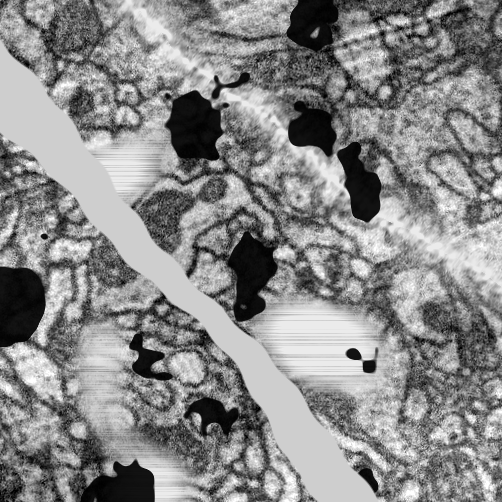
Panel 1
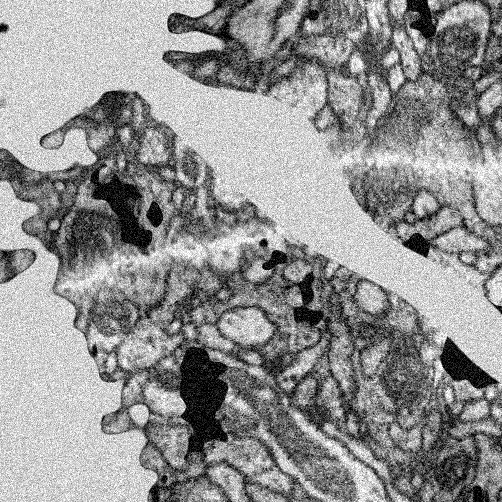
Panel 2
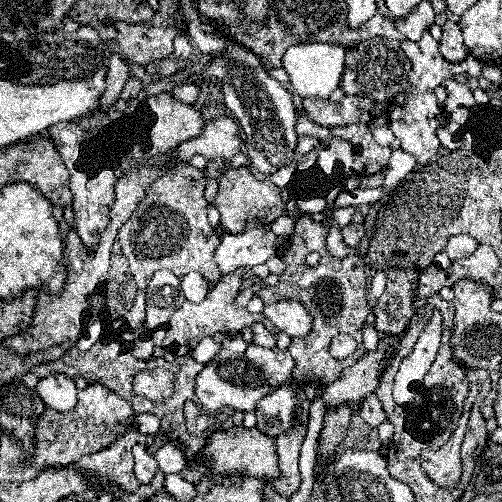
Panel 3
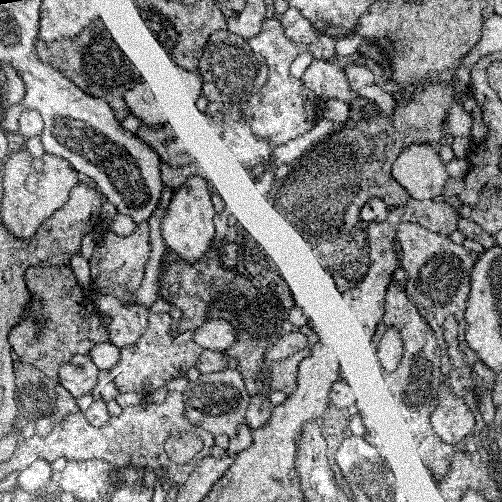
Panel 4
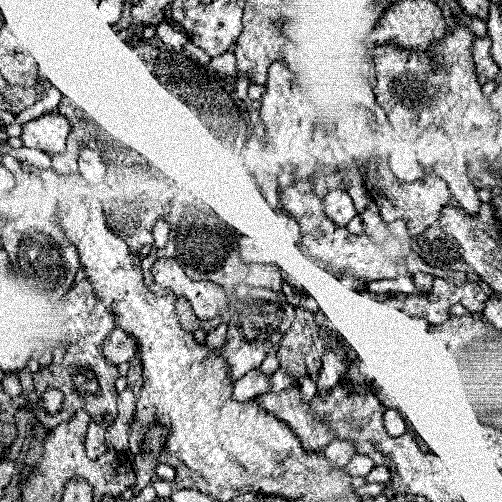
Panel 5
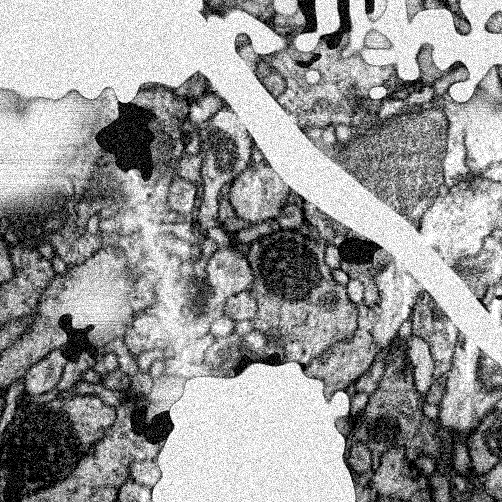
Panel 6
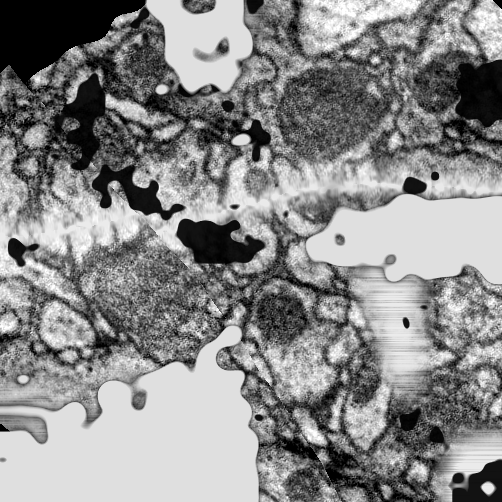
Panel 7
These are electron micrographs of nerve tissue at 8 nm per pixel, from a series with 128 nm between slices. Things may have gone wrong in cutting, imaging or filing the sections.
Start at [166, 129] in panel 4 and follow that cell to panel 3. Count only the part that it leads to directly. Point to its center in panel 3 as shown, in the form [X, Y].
[352, 109]

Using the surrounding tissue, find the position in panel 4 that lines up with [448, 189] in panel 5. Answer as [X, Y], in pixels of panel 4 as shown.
[7, 343]

